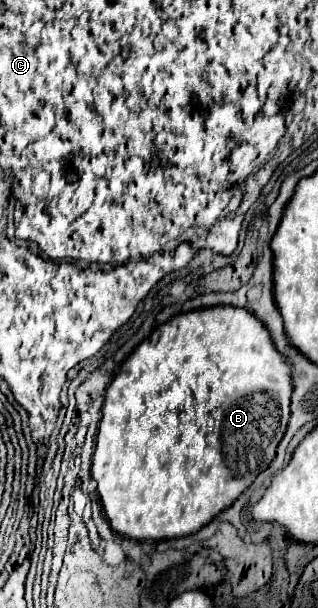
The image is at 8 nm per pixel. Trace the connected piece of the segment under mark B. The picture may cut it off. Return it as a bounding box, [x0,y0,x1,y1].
[92,306,290,540]

